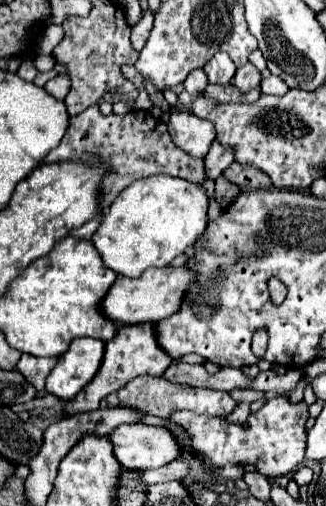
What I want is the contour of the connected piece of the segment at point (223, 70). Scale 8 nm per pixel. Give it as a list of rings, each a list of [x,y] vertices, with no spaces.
[[[217,53],[213,55],[213,59],[203,67],[203,71],[207,73],[209,83],[231,83],[231,79],[235,77],[235,65],[231,61],[231,57],[227,53]]]

